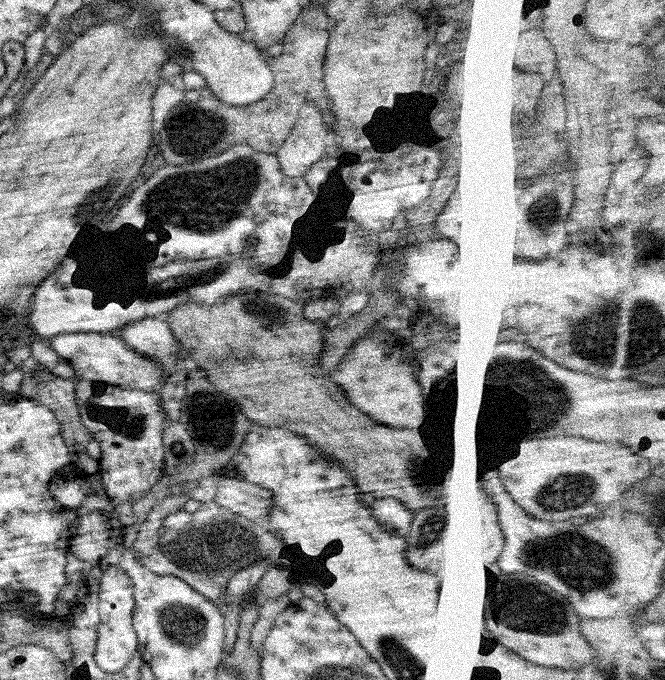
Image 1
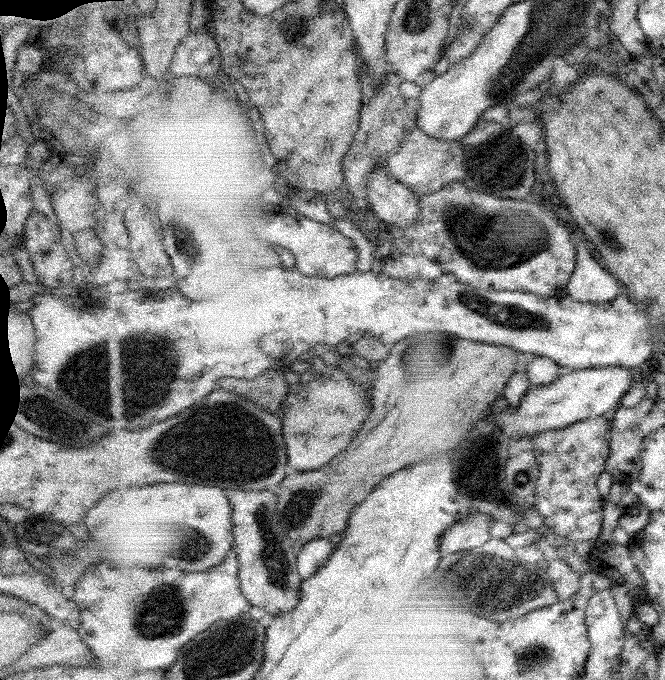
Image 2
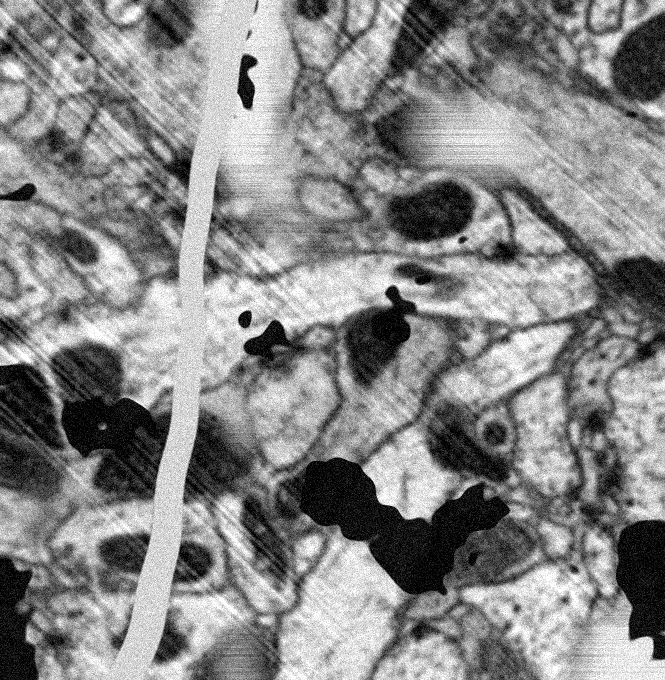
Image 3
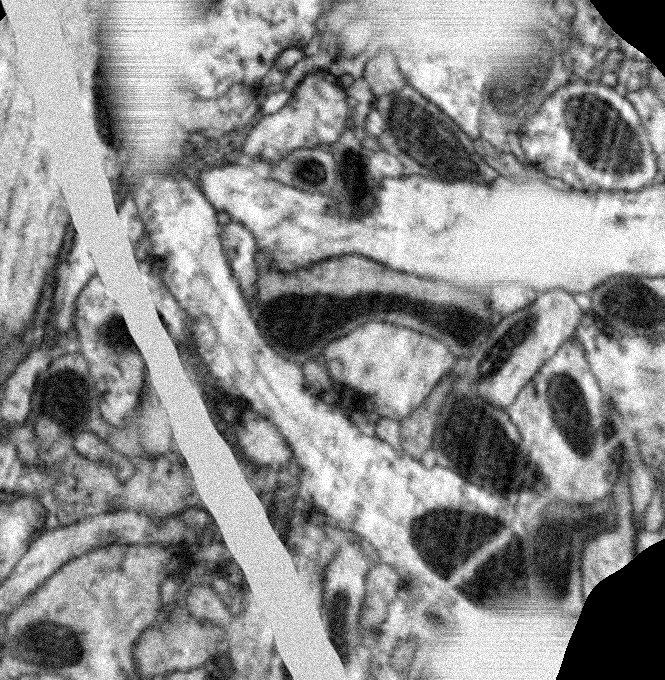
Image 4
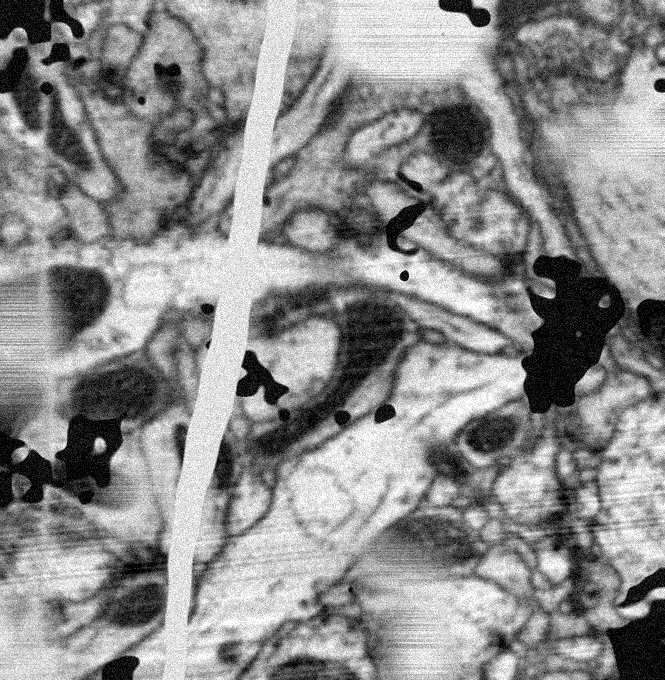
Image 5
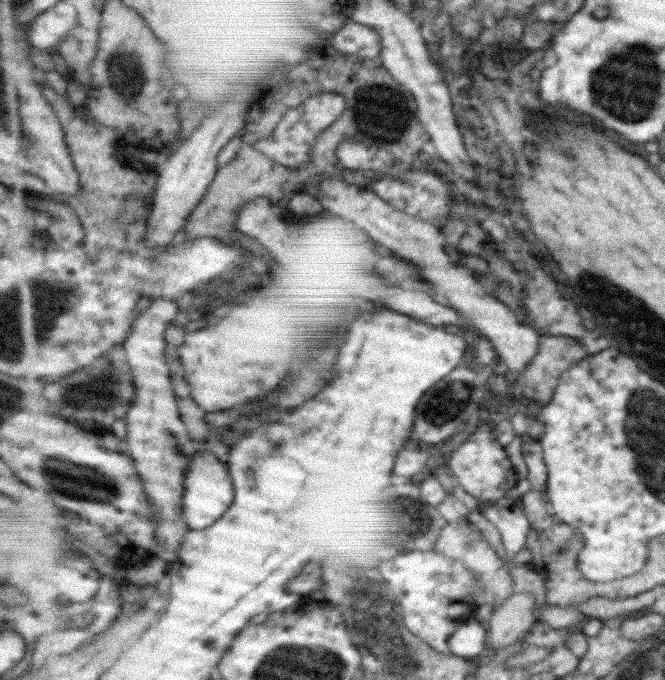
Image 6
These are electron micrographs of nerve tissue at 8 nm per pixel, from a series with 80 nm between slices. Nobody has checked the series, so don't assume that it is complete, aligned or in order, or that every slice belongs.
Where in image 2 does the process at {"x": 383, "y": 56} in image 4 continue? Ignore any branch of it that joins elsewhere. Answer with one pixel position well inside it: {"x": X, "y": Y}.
{"x": 568, "y": 584}

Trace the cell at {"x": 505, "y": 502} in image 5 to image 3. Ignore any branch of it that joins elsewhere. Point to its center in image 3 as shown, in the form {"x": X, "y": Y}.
{"x": 545, "y": 456}

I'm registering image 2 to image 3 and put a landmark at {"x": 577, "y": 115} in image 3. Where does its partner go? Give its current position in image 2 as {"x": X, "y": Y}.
{"x": 658, "y": 174}

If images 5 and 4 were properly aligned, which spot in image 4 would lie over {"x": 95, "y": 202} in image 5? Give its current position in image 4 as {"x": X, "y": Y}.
{"x": 365, "y": 588}

